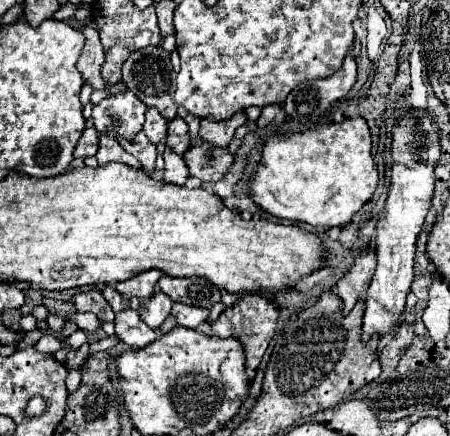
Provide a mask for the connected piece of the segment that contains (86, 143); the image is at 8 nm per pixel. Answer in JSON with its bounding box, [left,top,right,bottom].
[75,127,99,157]

